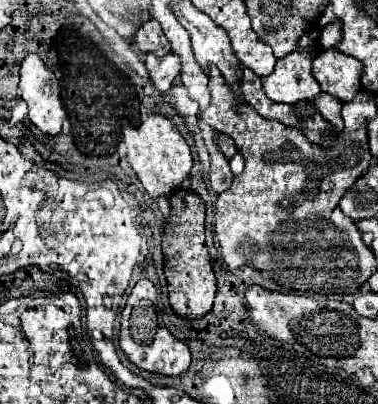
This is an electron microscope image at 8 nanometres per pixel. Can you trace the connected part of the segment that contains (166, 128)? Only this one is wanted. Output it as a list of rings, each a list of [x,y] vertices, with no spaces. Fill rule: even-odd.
[[[147,114],[141,122],[141,126],[131,126],[129,122],[123,124],[123,142],[127,146],[127,158],[131,168],[135,170],[139,182],[143,184],[143,190],[157,200],[159,196],[171,196],[181,182],[189,176],[193,168],[193,156],[191,148],[187,146],[185,138],[179,134],[175,124],[161,116],[161,114]]]

